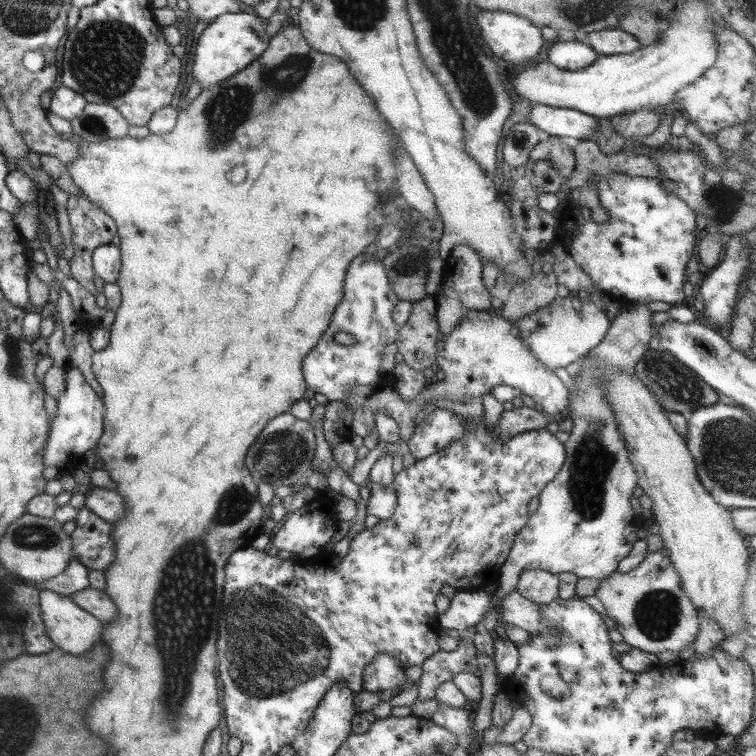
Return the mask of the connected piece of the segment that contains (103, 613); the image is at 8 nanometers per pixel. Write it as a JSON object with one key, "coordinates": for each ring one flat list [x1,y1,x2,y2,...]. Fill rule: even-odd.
{"coordinates":[[87,587,83,591,73,593,70,600,105,626,107,626,105,622,111,622,117,616,115,604,109,600,103,591,100,592]]}

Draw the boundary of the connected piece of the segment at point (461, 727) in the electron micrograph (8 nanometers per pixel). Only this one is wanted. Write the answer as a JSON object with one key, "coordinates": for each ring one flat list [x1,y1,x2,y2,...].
{"coordinates":[[443,703,437,705,431,718,437,726,446,728,453,735,458,736,458,746,466,748,471,740,468,740,471,722,467,708,453,708]]}

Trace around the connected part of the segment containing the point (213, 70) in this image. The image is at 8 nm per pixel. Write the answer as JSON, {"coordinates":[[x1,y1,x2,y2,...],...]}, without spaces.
{"coordinates":[[245,12,225,13,205,24,201,34,195,36,191,73,201,91,217,85,247,67,263,50,270,36,265,32,264,20]]}

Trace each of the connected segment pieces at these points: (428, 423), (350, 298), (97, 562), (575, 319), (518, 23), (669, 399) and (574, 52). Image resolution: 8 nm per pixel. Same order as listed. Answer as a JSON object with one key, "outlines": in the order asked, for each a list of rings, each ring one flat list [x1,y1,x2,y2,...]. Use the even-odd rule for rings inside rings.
{"outlines":[[[433,409,414,426,414,431,406,442,408,451,416,460,424,459,434,452,442,451,451,440,464,433,459,414,447,409]],[[362,252,347,267,343,294,327,329,317,344,302,358,301,370,306,384,317,394,323,394,328,401,346,398,346,394,356,386,367,386,379,379,379,363,383,347,399,340,398,326,392,319,391,311,398,303,398,296,390,288,382,261],[344,332,353,337,353,344,339,345,333,337]],[[79,509,75,530,70,534,71,554,88,570,105,571,113,559,112,523,95,516,89,509]],[[555,296,547,306,514,320,511,326,519,330,535,358,553,371,582,359,587,352,595,348,609,328,609,323,606,313,595,307,590,300]],[[481,12,477,16,477,24,483,36,485,46,509,64,525,64,527,60,535,58,543,44,543,31,536,26,531,26,529,20,513,16,509,12]],[[648,349,643,353,634,366,634,376,639,382,655,397,655,400,665,411,678,412,687,415,694,411,699,404,699,408,717,402,717,393,709,388,698,376,689,371,672,354,661,350]],[[574,40,553,44,549,48,547,61,553,67,572,72,587,68,597,59,597,56,589,45]]]}

